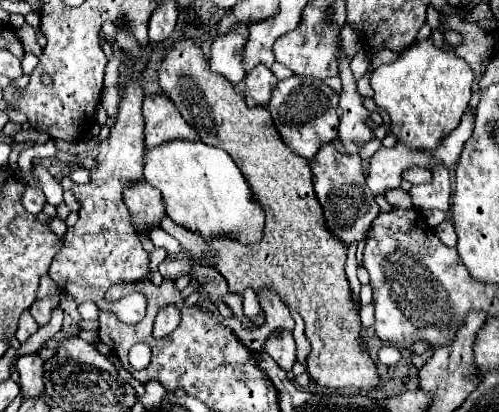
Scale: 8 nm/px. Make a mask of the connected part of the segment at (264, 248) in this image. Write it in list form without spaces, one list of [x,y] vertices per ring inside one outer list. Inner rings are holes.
[[[179,40],[173,46],[165,50],[165,60],[159,66],[159,86],[163,92],[173,100],[181,116],[189,122],[189,126],[201,136],[201,142],[219,146],[235,160],[239,170],[243,172],[247,184],[253,190],[253,198],[261,204],[265,212],[265,228],[263,228],[263,240],[259,244],[241,244],[239,240],[233,240],[229,236],[215,236],[209,240],[209,250],[203,252],[199,264],[209,264],[227,280],[227,286],[235,294],[243,294],[247,286],[253,290],[259,290],[263,286],[275,290],[281,300],[291,308],[297,310],[305,320],[305,336],[311,342],[311,354],[307,358],[307,370],[311,378],[327,388],[375,388],[379,386],[379,376],[373,360],[365,352],[365,346],[359,338],[359,310],[357,304],[351,298],[349,282],[345,276],[345,260],[347,260],[347,248],[331,236],[331,232],[325,228],[321,206],[313,192],[313,174],[311,166],[305,158],[293,156],[285,142],[277,136],[277,130],[273,128],[273,120],[269,116],[269,110],[249,108],[245,104],[245,96],[237,92],[235,86],[231,86],[229,80],[225,80],[221,74],[215,74],[209,68],[209,62],[203,56],[201,44],[195,40]]]

